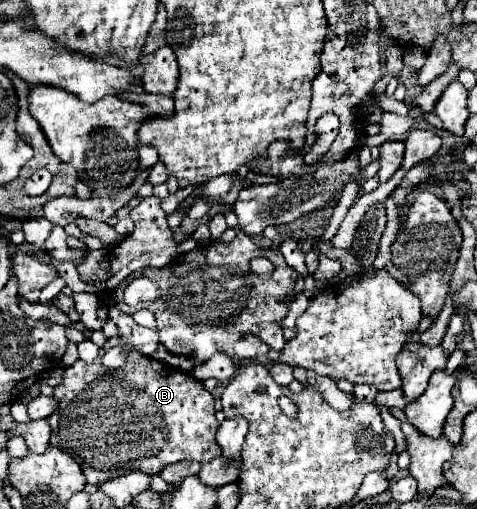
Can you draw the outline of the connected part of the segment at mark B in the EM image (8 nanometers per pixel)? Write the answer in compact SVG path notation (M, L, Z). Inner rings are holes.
M137 351L127 353L125 365L117 369L109 369L101 359L99 361L88 365L78 359L73 367L65 371L63 385L55 387L59 409L55 409L55 413L47 419L53 429L51 445L75 457L91 485L105 483L107 479L115 479L131 471L155 475L171 463L207 463L221 455L219 445L215 443L215 429L219 427L215 419L215 399L191 373L179 371Z

